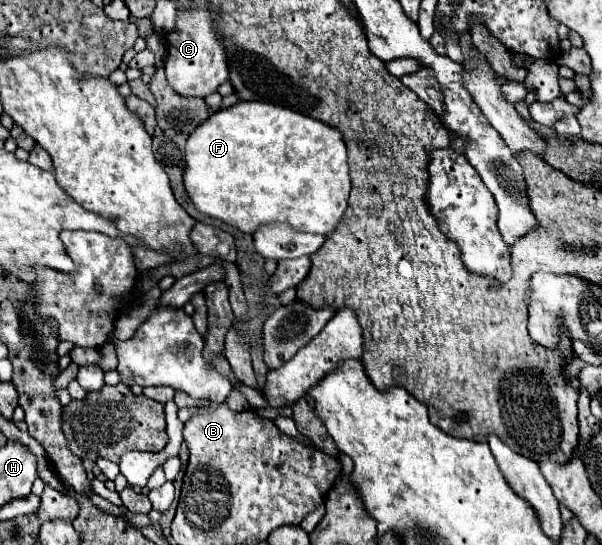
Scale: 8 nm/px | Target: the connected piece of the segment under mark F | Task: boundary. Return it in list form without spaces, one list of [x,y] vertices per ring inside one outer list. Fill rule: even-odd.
[[[237,102],[199,124],[197,132],[191,132],[187,140],[183,180],[185,190],[199,212],[219,218],[243,232],[255,232],[261,224],[281,222],[299,232],[327,236],[341,220],[347,208],[343,202],[347,202],[351,190],[343,132],[271,102]]]

